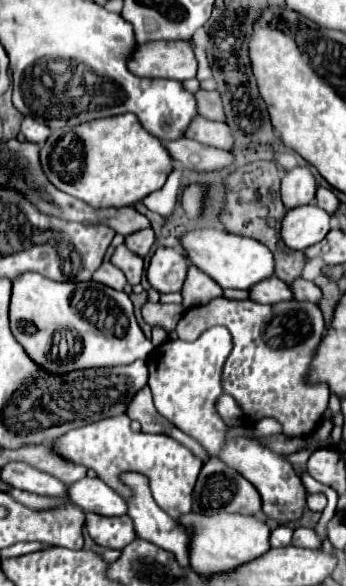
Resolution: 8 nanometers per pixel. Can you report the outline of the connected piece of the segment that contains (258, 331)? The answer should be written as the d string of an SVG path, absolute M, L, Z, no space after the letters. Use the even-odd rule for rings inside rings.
M218 297L204 307L186 311L176 333L182 341L194 341L214 325L224 325L232 335L232 351L222 369L222 387L224 393L236 399L246 423L256 425L264 417L272 417L282 425L282 435L286 437L312 435L322 421L330 397L326 385L306 383L310 361L324 335L320 307L316 303L298 303L296 299L258 305L250 299L230 301Z

